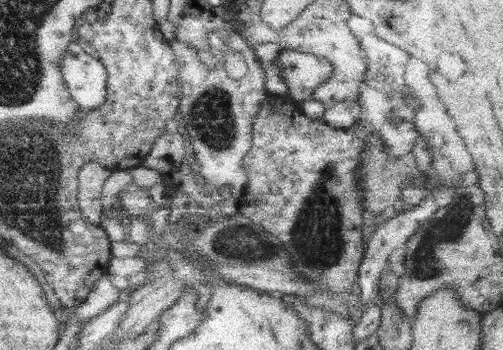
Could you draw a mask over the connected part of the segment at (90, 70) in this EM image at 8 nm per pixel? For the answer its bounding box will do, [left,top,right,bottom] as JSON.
[60,41,109,110]

